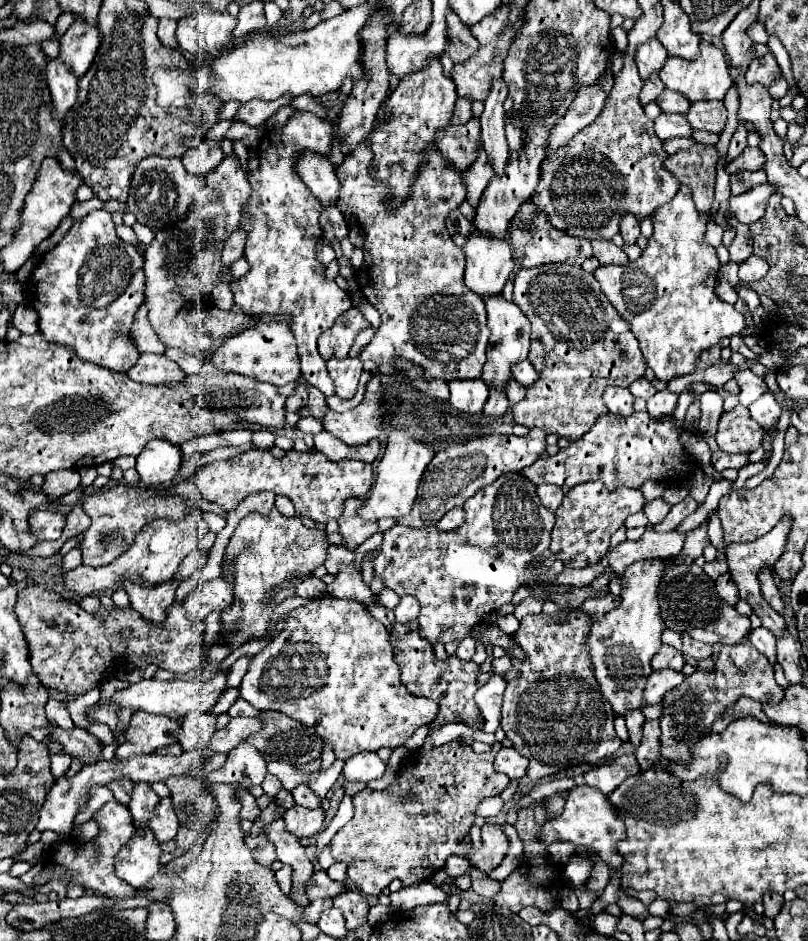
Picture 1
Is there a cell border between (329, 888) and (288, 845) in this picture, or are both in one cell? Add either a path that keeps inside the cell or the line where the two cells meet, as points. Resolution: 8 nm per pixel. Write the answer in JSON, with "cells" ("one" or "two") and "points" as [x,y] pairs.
{"cells":"two","points":[[311,903],[302,894],[302,886],[305,885],[305,881],[309,881],[317,868]]}

